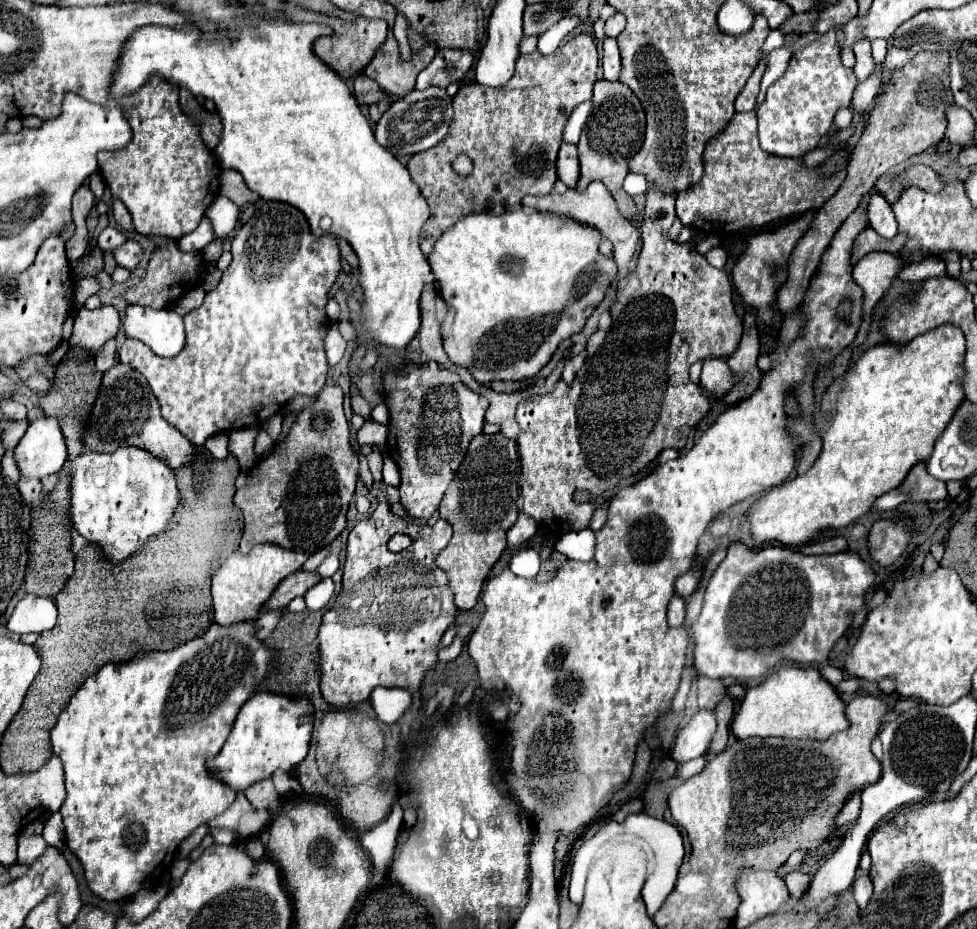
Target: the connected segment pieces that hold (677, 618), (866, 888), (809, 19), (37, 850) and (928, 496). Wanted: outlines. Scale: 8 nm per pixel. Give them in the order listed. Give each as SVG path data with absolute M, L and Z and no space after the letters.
M674 596L670 600L670 606L668 606L668 624L674 628L682 626L684 614L686 614L686 602L680 596Z
M864 874L864 876L858 876L852 884L852 894L854 894L854 900L858 902L860 908L864 908L872 896L872 882L870 878Z
M808 12L808 14L792 14L778 30L782 32L790 32L790 30L798 30L800 34L810 32L816 20L816 12Z
M18 834L18 864L36 862L46 852L46 848L48 844L42 838L42 834L34 834L34 836Z
M926 462L916 464L910 474L906 476L906 480L900 484L902 490L908 492L910 496L910 504L918 504L918 502L930 502L930 500L944 500L948 496L946 492L946 484L932 478L926 470Z

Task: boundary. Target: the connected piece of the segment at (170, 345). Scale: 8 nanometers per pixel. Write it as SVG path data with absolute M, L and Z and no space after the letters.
M128 306L126 336L144 342L154 354L164 358L178 356L186 346L184 318L174 310L154 310L148 306Z

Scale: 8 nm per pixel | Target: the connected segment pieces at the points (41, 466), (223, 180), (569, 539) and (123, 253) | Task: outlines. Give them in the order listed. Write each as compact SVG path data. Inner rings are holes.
M36 418L16 446L14 458L22 476L28 478L44 478L48 474L60 472L68 452L56 418Z
M222 170L220 172L220 194L230 198L232 202L236 202L238 206L244 206L244 204L260 200L260 196L254 194L246 186L242 176L238 172L234 172L234 170Z
M588 528L566 532L556 542L556 550L572 560L590 560L594 554L594 532Z
M128 240L114 250L116 264L122 266L122 268L128 268L128 270L132 270L140 262L140 258L142 258L142 248L134 240Z

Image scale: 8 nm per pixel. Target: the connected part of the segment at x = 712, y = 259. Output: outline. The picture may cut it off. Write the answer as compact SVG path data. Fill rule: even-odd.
M714 248L714 250L710 250L710 252L706 254L706 260L708 260L712 266L716 266L716 268L724 268L724 264L726 264L726 252L724 252L722 248Z

